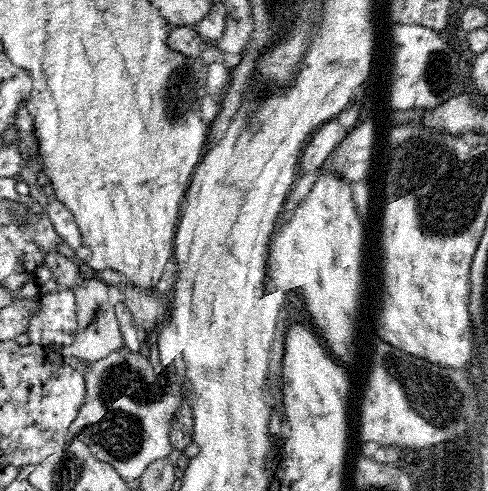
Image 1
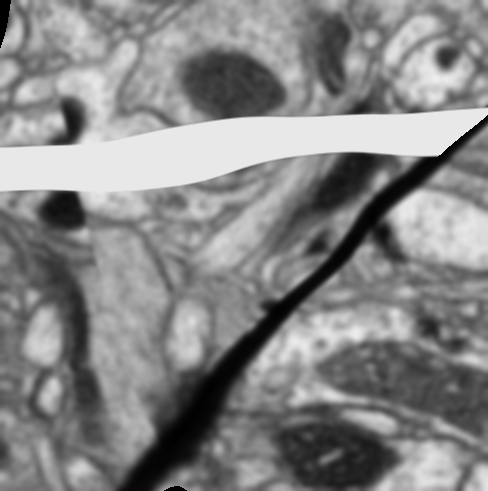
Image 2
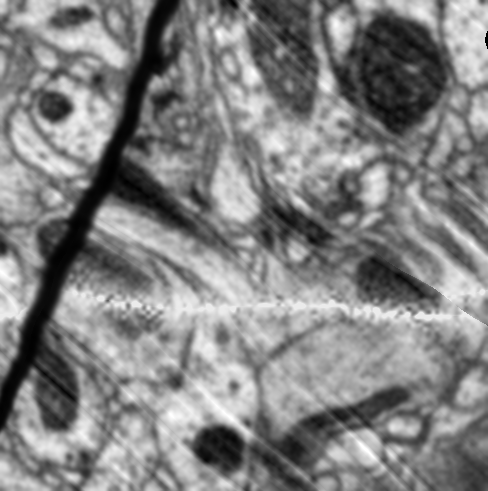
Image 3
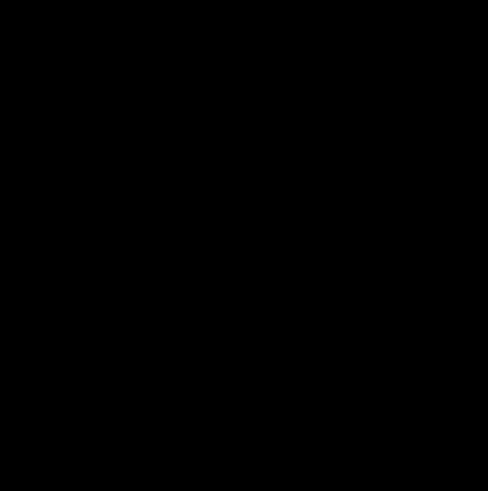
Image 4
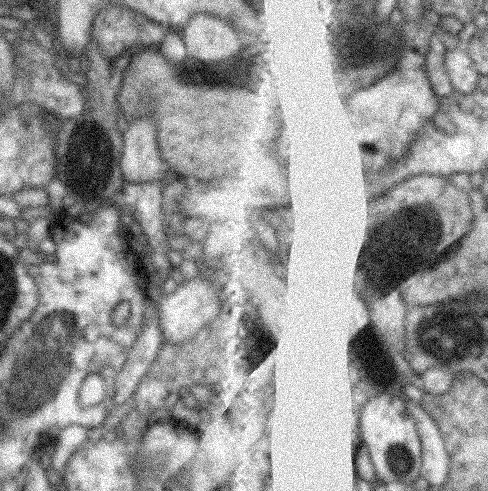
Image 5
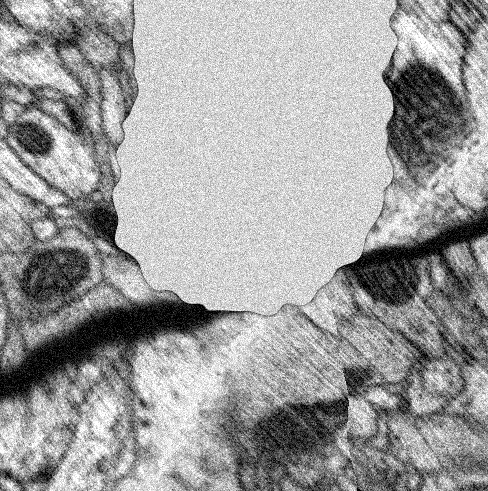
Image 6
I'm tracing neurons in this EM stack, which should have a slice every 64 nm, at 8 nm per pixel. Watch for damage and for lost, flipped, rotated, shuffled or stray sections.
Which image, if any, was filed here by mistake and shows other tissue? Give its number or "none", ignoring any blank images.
1

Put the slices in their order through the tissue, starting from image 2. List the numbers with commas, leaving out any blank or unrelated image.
2, 3, 6, 5

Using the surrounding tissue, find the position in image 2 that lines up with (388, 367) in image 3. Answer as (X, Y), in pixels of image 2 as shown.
(122, 391)

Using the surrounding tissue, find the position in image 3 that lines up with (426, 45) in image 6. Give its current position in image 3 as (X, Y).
(399, 6)

